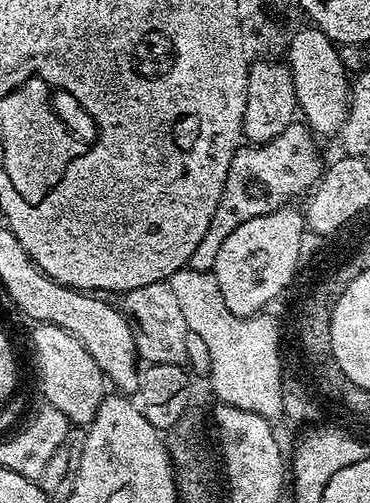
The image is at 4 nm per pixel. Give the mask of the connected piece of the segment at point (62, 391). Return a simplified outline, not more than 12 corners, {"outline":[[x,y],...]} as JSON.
{"outline":[[33,325],[42,400],[93,424],[108,392],[68,330]]}

